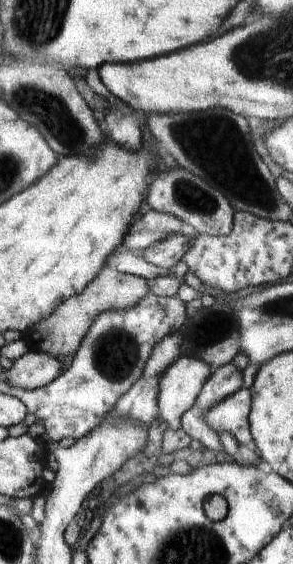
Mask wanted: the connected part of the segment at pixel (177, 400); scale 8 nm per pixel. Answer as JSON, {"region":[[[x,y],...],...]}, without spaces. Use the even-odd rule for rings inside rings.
{"region":[[[181,356],[165,369],[159,381],[158,415],[173,431],[180,428],[181,415],[196,405],[211,374],[211,367],[197,357]]]}

